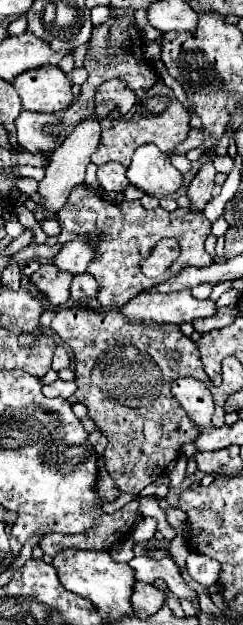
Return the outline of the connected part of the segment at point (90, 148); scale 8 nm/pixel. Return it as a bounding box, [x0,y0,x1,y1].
[33,112,101,224]

